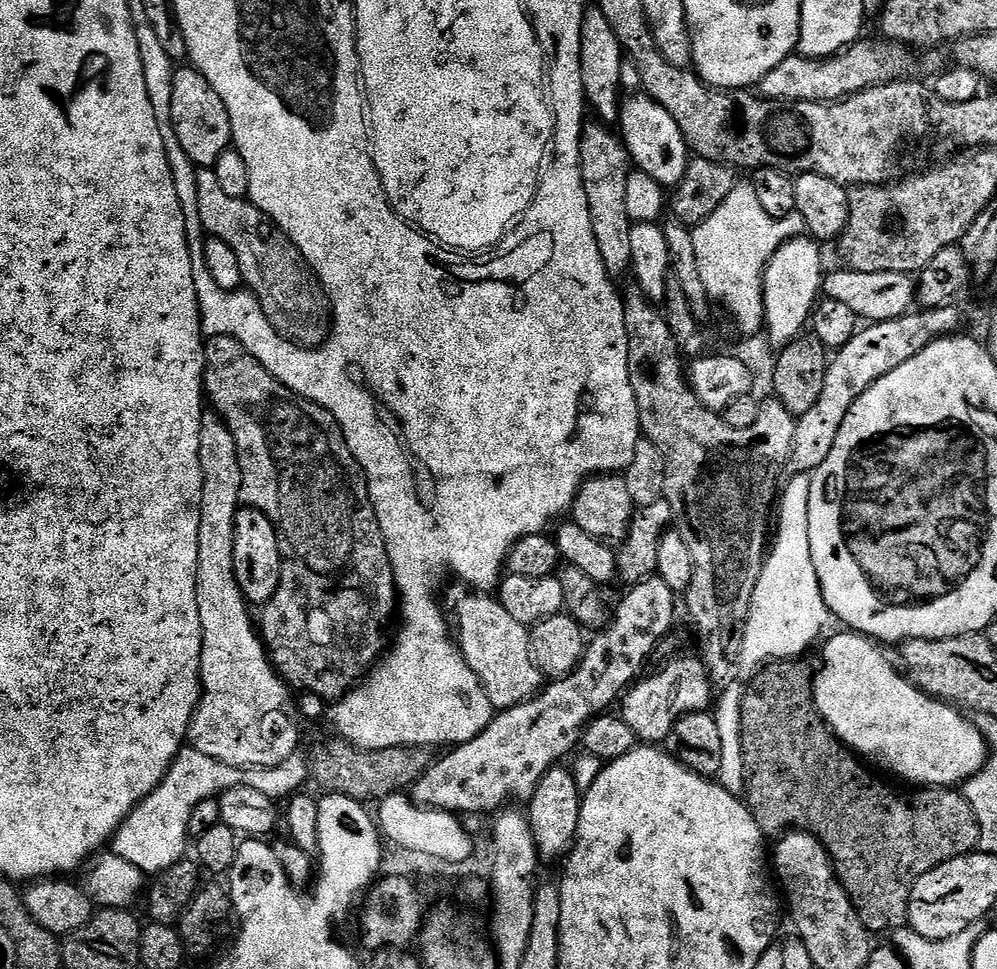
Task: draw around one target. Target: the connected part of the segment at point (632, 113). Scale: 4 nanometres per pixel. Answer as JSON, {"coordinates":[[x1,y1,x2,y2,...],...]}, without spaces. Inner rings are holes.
{"coordinates":[[647,94,632,96,620,105,618,131,624,145,632,156,632,163,639,171,644,172,654,182,658,182,665,190,675,189,688,169,690,149,682,130,678,130,678,122,666,114,666,110]]}

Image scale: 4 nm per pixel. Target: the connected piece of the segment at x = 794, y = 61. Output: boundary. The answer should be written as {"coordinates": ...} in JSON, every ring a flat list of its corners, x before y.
{"coordinates":[[861,38,843,52,815,60,809,56,793,54,787,56,770,74,760,79,758,92,766,100,786,100,789,104,798,102,831,102,845,100,855,92,873,88,879,84,892,84,896,80,915,77,916,56,909,45,897,44,895,40]]}

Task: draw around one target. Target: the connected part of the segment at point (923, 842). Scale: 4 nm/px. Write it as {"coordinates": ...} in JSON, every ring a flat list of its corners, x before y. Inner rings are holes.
{"coordinates":[[797,658,795,660,785,660,776,672,776,676,767,676,767,671,760,670,751,677,752,685,742,692,740,705,742,706,742,754,744,755,744,790,743,799,746,801,758,826,765,834,783,834,789,830,799,830,808,832,811,836,816,836,820,844,828,851,828,856,832,860,832,869,836,871,841,886,846,890,846,894,852,899,852,905,856,907,858,918,873,934,879,932,895,933,896,929,903,928,908,922,908,903,910,902,910,890,914,882,922,874,934,870,942,862,953,860,955,856,964,856,967,852,974,852,980,846,980,827,978,818,970,806,970,802,963,794,956,790,946,788,925,788,917,787,915,790,904,790,908,792,895,792,884,780,879,780,875,776,877,773,861,757,857,756,852,749,848,748,843,742,832,733,828,723,820,716,820,711,816,709,816,699,812,693,812,680,804,677,802,673,807,670,807,659]]}

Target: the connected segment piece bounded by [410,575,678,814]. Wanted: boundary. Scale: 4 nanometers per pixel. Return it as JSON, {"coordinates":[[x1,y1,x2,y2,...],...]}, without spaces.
{"coordinates":[[658,575,649,576,648,579,642,580,631,585,632,588,624,597,620,600,620,605,615,605,614,615,608,621,608,627,606,630,600,630,595,633,596,636,591,637,590,643,585,647,584,658,580,661,572,672,568,673,567,676,561,676,559,678,553,679,551,682,545,683,541,687,540,691,536,693,535,696,530,700,523,700,521,704,516,704,513,708,505,708,503,710,497,711,493,715,492,720,484,727,484,731,478,733,476,737,472,740,467,740,465,744,457,744,448,752,444,757,437,759,435,762,428,767,427,770,422,774,422,778,418,778,415,784,412,785,410,789,410,796,415,803,419,804,422,808,430,808,438,812,451,812,453,814,461,814,460,812,489,812,489,814,495,814,505,807,506,801,504,799,509,796,509,801,520,802,516,800,521,800,521,802,527,802,532,799,534,790,538,786,538,782,542,780,545,774,556,765,561,763,560,760,563,756,568,756,572,751,575,750,576,746,581,743,582,737,584,735,584,730,589,723,591,723,593,717,597,717,603,713,607,713,609,709,613,707,621,699,622,693,631,688,633,684,636,683,638,677,645,671,644,663,648,660,648,655,653,651,654,653,659,649,660,641,665,639,669,635,668,632,672,628,672,623,676,620,676,600,678,600,677,593,672,592,670,586,662,580]]}

